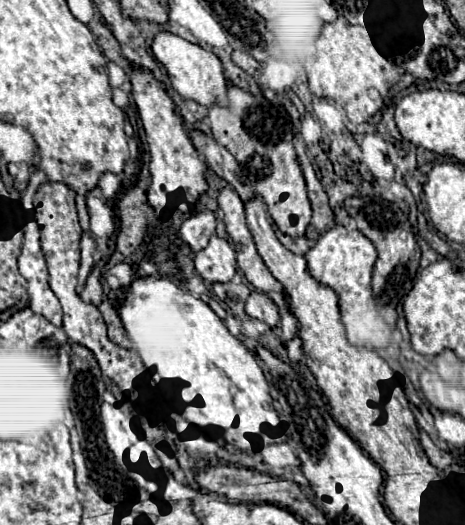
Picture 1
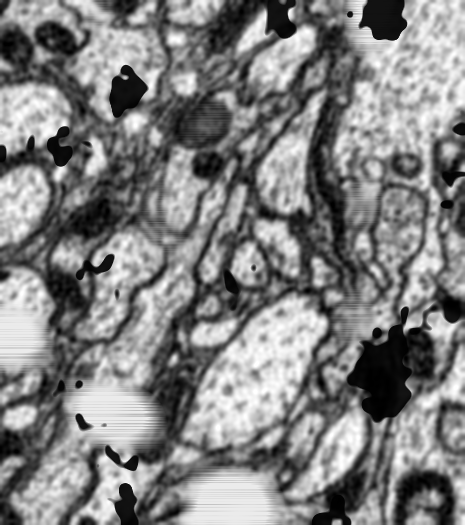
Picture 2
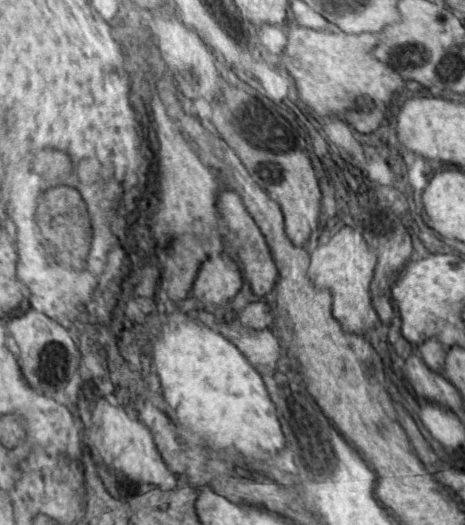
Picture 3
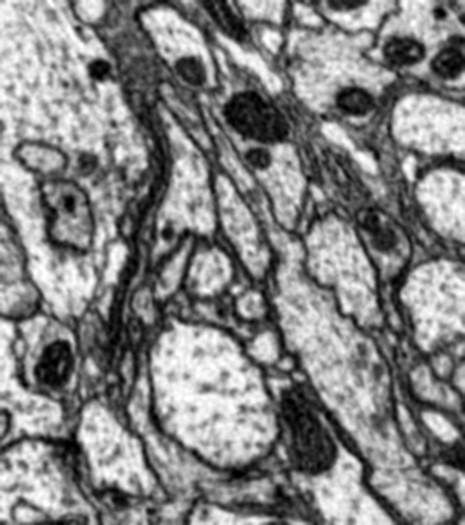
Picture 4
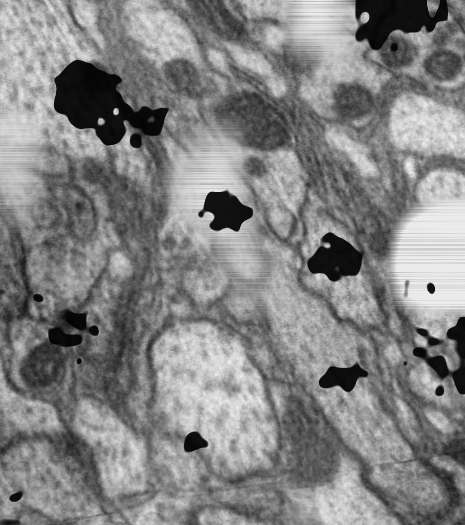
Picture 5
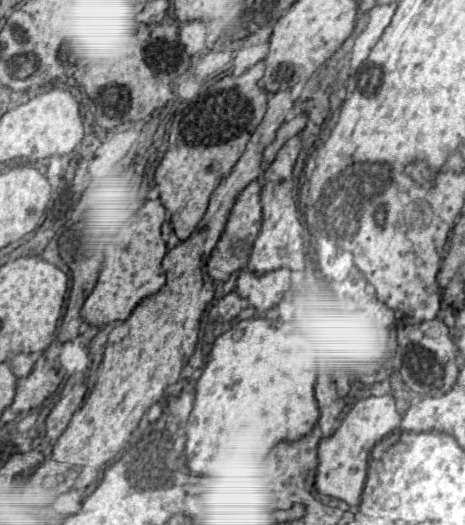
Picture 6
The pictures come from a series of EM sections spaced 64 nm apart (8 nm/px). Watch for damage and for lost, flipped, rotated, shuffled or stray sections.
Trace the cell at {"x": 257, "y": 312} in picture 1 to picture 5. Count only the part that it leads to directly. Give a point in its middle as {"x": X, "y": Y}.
{"x": 243, "y": 309}

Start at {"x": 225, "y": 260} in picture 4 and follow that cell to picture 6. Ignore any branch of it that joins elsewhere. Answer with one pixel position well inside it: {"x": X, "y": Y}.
{"x": 262, "y": 292}

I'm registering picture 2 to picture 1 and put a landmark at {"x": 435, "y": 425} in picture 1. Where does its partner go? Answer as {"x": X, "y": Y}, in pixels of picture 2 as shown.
{"x": 35, "y": 413}

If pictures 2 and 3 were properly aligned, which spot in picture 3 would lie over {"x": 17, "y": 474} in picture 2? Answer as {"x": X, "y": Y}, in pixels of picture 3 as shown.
{"x": 458, "y": 494}

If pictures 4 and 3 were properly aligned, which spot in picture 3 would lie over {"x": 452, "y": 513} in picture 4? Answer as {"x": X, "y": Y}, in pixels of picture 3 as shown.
{"x": 459, "y": 519}

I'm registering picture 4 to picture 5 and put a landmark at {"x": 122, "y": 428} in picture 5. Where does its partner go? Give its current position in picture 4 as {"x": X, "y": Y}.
{"x": 118, "y": 431}

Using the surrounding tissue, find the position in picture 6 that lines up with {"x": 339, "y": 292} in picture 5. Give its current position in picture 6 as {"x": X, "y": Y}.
{"x": 125, "y": 292}

